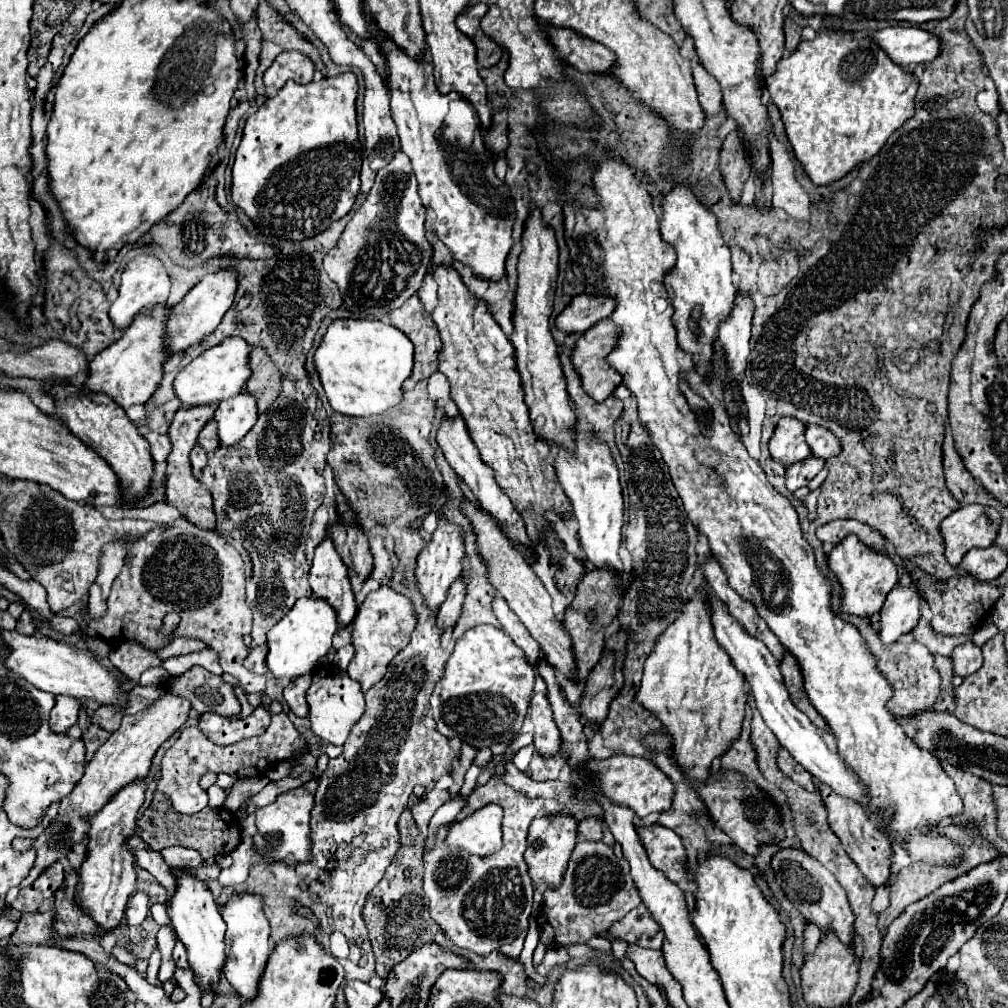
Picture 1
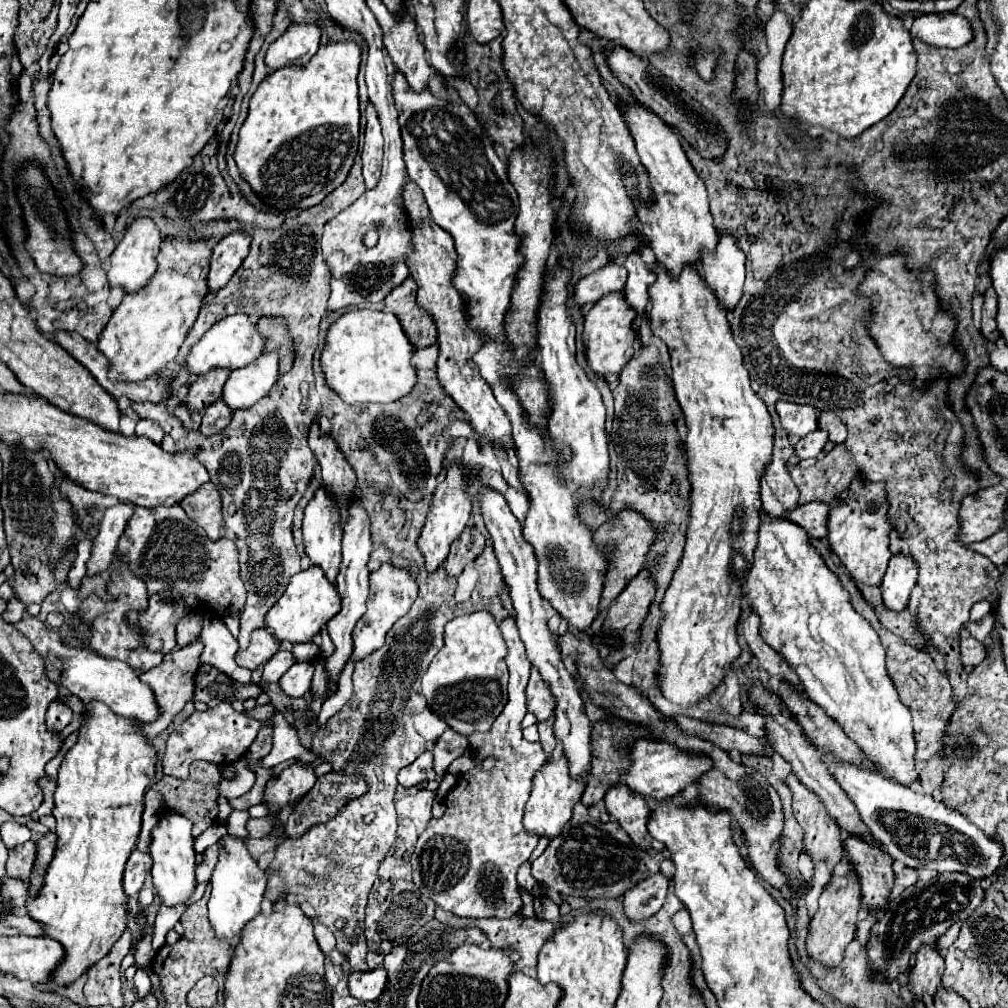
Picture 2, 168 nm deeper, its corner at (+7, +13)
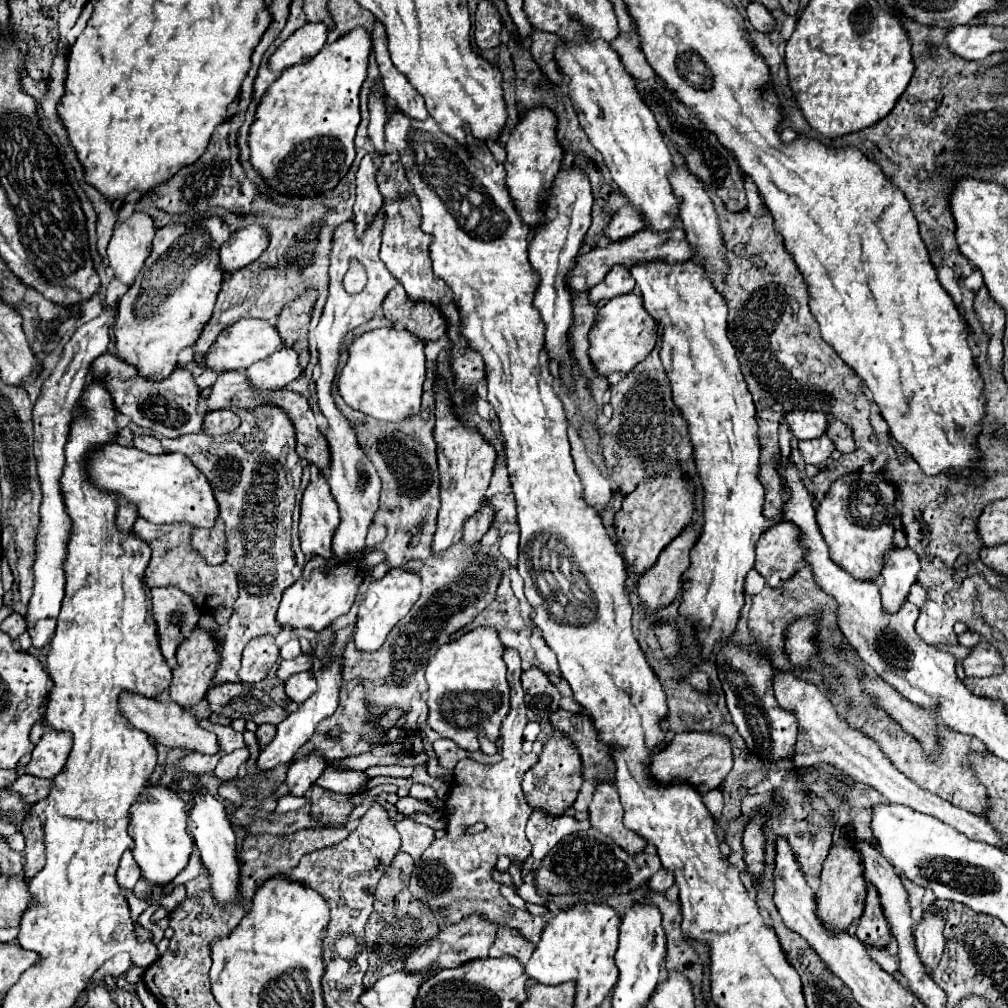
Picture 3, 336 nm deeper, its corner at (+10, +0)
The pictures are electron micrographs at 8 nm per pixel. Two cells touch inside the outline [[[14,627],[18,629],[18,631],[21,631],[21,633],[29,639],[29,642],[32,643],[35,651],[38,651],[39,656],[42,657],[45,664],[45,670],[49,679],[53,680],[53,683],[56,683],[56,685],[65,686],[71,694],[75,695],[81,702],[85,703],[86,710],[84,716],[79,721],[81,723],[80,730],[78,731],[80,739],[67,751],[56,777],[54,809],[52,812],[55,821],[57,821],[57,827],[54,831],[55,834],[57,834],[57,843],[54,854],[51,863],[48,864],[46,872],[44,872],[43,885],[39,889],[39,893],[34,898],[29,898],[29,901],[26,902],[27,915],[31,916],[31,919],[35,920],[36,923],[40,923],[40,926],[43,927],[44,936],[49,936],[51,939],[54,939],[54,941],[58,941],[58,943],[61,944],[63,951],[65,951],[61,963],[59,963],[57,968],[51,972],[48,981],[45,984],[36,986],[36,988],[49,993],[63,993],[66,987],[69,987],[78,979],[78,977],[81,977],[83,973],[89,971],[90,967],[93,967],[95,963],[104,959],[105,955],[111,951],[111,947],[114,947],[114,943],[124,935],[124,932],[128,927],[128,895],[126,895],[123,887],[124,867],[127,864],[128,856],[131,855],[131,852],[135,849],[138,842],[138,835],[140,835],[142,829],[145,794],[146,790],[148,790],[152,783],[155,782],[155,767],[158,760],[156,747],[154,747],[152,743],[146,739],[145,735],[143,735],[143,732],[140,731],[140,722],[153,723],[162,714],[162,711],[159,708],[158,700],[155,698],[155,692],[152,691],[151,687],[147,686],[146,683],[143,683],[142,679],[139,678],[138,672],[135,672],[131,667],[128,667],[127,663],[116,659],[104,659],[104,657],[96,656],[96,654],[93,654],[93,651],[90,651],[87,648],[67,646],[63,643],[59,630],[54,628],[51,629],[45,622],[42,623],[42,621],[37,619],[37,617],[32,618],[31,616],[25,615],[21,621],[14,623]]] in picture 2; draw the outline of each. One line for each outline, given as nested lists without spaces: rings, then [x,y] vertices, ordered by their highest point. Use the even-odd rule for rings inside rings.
[[[25,615],[21,621],[14,623],[14,627],[21,631],[32,643],[35,651],[38,651],[49,679],[56,685],[65,686],[81,702],[99,700],[117,715],[135,718],[142,723],[153,723],[162,714],[155,692],[143,683],[138,672],[128,667],[127,663],[116,659],[104,659],[87,648],[67,646],[63,643],[59,630],[51,629],[37,617]]]
[[[93,700],[85,703],[85,713],[82,719],[80,719],[79,741],[69,749],[58,769],[56,777],[56,789],[54,791],[54,809],[53,817],[57,821],[55,828],[55,834],[57,834],[57,843],[54,849],[54,854],[51,859],[51,863],[48,864],[46,872],[44,872],[43,885],[39,889],[39,893],[34,898],[29,898],[26,902],[27,915],[31,916],[31,919],[36,923],[40,923],[43,927],[44,936],[49,936],[54,941],[58,941],[61,944],[65,955],[61,960],[61,963],[57,965],[57,968],[51,972],[48,981],[45,984],[36,986],[41,991],[49,993],[60,992],[63,993],[66,987],[69,987],[74,981],[81,977],[83,973],[89,971],[90,967],[93,967],[95,963],[104,959],[105,955],[111,951],[111,947],[114,947],[114,943],[124,935],[127,929],[127,899],[124,887],[124,867],[127,864],[127,858],[131,855],[131,852],[135,849],[138,842],[138,835],[142,829],[142,815],[145,807],[145,794],[146,790],[151,787],[155,782],[155,771],[157,765],[157,749],[146,739],[143,732],[140,731],[140,721],[135,718],[125,717],[123,715],[117,715],[111,708],[105,703],[99,700]]]

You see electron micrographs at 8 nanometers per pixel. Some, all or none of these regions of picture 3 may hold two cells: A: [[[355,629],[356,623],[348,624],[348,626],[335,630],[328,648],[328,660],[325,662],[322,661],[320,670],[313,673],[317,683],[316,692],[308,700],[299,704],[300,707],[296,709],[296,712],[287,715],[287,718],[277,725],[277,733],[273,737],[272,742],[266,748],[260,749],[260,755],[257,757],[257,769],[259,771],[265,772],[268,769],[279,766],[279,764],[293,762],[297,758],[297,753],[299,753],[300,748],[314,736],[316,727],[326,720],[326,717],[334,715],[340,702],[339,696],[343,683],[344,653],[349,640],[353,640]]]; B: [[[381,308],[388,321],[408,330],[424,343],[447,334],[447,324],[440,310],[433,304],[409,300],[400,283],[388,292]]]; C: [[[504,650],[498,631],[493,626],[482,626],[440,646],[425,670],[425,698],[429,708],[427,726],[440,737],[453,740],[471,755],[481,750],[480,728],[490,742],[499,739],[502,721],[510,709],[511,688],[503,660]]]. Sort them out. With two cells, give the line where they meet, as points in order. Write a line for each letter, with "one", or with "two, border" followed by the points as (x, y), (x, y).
A: one
B: one
C: one

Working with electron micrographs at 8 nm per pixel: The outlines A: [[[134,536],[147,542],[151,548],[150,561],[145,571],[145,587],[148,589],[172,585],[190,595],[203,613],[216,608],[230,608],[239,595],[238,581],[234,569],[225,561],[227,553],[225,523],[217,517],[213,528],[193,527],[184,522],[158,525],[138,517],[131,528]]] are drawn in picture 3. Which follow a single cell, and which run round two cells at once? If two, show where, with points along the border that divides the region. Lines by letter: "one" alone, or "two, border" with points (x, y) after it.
A: two, border (193, 527), (190, 531), (190, 542), (203, 558), (210, 564), (218, 564), (225, 561)

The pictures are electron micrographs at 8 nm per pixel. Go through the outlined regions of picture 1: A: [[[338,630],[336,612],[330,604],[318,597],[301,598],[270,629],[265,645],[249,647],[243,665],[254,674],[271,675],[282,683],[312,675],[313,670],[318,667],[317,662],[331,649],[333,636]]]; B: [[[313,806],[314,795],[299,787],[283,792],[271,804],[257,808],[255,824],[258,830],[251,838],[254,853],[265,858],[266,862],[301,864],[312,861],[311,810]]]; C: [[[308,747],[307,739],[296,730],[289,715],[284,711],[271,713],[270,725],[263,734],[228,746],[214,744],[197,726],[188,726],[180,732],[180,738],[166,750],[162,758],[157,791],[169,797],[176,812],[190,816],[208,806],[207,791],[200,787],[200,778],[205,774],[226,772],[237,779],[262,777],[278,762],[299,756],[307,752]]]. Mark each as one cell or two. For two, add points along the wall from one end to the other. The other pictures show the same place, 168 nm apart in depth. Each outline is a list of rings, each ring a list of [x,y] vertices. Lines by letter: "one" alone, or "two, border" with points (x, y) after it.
A: two, border (266, 644), (265, 665), (268, 674)
B: one
C: one

